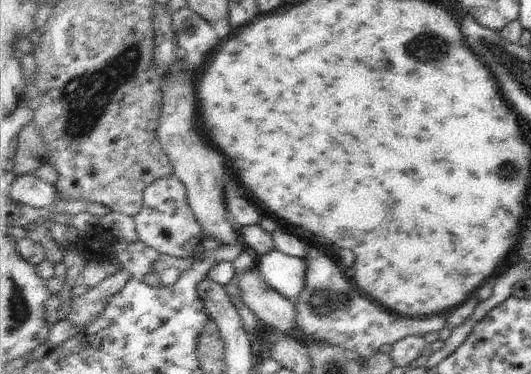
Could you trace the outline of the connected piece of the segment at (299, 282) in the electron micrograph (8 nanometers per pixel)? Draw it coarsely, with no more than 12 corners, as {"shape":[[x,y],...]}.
{"shape":[[276,248],[258,260],[262,277],[291,300],[307,284],[308,262]]}

